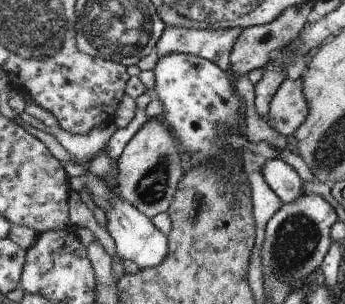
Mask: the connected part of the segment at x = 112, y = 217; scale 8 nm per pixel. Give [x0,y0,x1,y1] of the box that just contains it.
[68,172,168,269]

